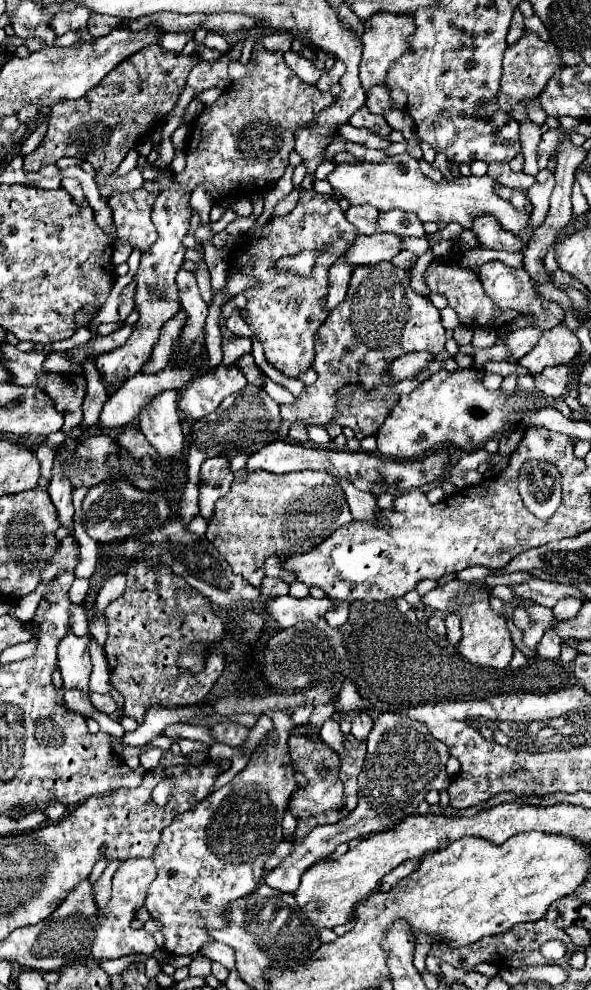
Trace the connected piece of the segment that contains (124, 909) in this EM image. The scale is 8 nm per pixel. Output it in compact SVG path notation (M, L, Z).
M125 859L121 867L117 869L113 877L113 891L111 899L105 909L97 909L97 929L95 929L95 941L91 947L93 959L117 959L133 953L143 953L143 955L153 955L157 949L157 943L151 933L145 929L133 929L131 921L137 917L137 911L145 903L145 893L149 885L153 883L153 877L157 877L157 869L153 865L153 859Z

